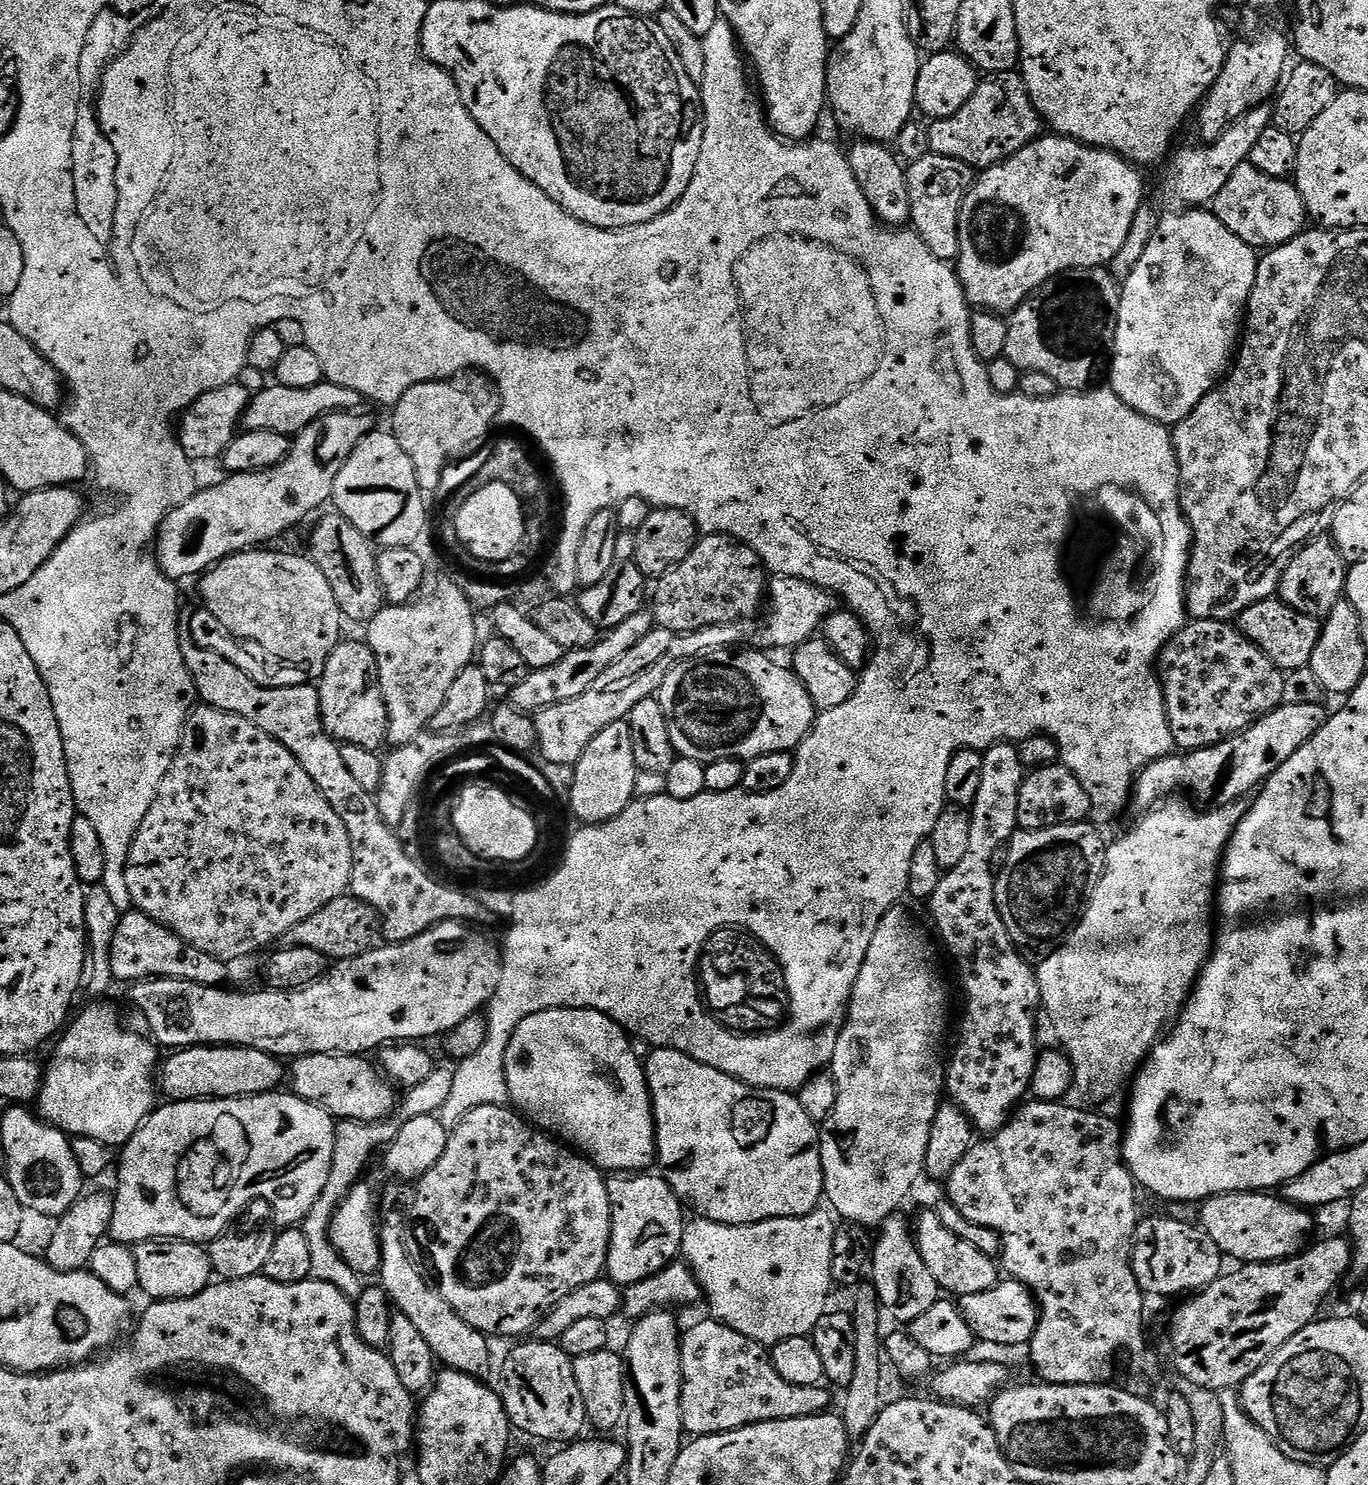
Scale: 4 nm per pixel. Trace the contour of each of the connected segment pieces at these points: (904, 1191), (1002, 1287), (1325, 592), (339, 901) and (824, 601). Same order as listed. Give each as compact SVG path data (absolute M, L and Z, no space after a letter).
M904 906L891 908L882 918L882 922L878 922L878 930L874 930L874 938L870 938L870 950L866 950L862 970L858 970L858 978L852 987L848 1015L845 1016L844 1026L838 1034L838 1046L834 1046L830 1071L838 1086L838 1106L834 1106L834 1114L830 1114L830 1118L826 1118L820 1128L820 1157L824 1171L824 1196L827 1203L828 1200L832 1203L831 1211L841 1221L842 1219L849 1220L847 1223L852 1226L875 1229L883 1224L886 1218L897 1215L901 1211L900 1203L911 1194L916 1179L925 1175L924 1163L926 1162L926 1146L930 1146L930 1130L934 1126L934 1118L938 1114L942 1097L946 1092L944 1035L948 1032L948 988L944 985L944 976L940 973L939 962L936 961L937 945L933 937L929 936L924 933L923 926L904 909Z
M1011 1278L1001 1279L982 1294L966 1294L959 1297L960 1313L966 1318L966 1326L976 1335L977 1341L988 1344L1005 1344L1008 1348L1027 1346L1040 1321L1040 1309L1036 1298L1024 1284Z
M1321 534L1291 553L1290 559L1284 564L1284 572L1280 575L1278 598L1286 606L1298 610L1298 614L1327 618L1330 610L1334 610L1334 606L1345 599L1344 584L1348 581L1349 567L1349 561L1344 559L1334 541Z
M345 894L334 898L334 902L322 906L318 914L310 914L306 922L298 922L294 930L284 935L283 943L294 948L318 950L318 954L338 961L349 960L377 947L381 936L382 925L378 913L369 904L359 900L357 896Z
M772 576L766 588L764 621L756 632L761 649L788 648L794 650L800 644L813 639L823 629L826 618L837 611L838 600L832 593L819 588L814 582L806 582L797 576Z

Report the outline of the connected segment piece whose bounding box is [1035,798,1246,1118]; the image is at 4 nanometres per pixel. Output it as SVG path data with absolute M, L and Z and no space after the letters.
M1180 798L1161 803L1149 811L1153 811L1149 816L1142 817L1121 840L1111 841L1108 844L1104 873L1098 886L1090 894L1090 903L1083 909L1078 923L1071 929L1067 939L1055 950L1049 951L1045 955L1049 956L1036 968L1036 977L1040 987L1040 1002L1043 1008L1035 1020L1037 1047L1041 1051L1059 1051L1062 1046L1068 1060L1072 1063L1075 1091L1077 1093L1080 1091L1089 1100L1087 1103L1104 1116L1120 1118L1125 1115L1126 1105L1130 1099L1130 1089L1137 1073L1144 1067L1145 1060L1152 1055L1153 1048L1165 1035L1169 1025L1179 1020L1180 1013L1184 1011L1184 1005L1188 1003L1188 998L1196 986L1196 981L1200 979L1200 974L1204 971L1205 964L1208 963L1208 957L1212 955L1214 947L1212 916L1214 920L1214 901L1218 896L1218 881L1222 876L1224 849L1230 842L1232 831L1244 817L1246 808L1240 802L1228 804L1225 808L1212 808L1211 810L1197 810L1191 803L1188 804L1183 804Z

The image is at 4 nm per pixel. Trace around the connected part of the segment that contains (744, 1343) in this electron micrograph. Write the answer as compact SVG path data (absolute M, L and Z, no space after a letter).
M715 1318L700 1320L692 1329L685 1331L680 1338L682 1354L682 1422L685 1433L689 1437L713 1436L719 1432L729 1432L745 1428L758 1422L774 1422L790 1418L806 1418L819 1416L825 1411L828 1396L820 1386L790 1386L778 1370L774 1370L769 1349L763 1344L746 1338L746 1334L738 1334L730 1326L721 1324Z

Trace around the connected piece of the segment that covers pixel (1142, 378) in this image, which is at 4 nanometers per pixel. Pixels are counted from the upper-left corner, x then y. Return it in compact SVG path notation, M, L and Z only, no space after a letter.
M1211 210L1180 211L1184 212L1174 213L1172 220L1165 222L1164 232L1157 231L1152 235L1146 250L1142 250L1142 258L1138 262L1138 266L1134 266L1134 270L1122 282L1118 326L1116 327L1116 336L1112 339L1112 355L1110 357L1110 372L1112 368L1110 390L1118 398L1122 398L1122 402L1126 402L1126 406L1130 406L1138 414L1150 418L1161 426L1175 426L1178 422L1185 420L1194 410L1194 406L1198 406L1198 402L1202 402L1205 394L1220 383L1233 363L1234 353L1237 351L1238 341L1242 336L1242 321L1246 316L1248 299L1254 290L1258 259L1257 249L1242 242L1242 238L1238 238L1238 234L1230 234L1230 230L1226 230L1226 226L1222 226L1220 219Z

